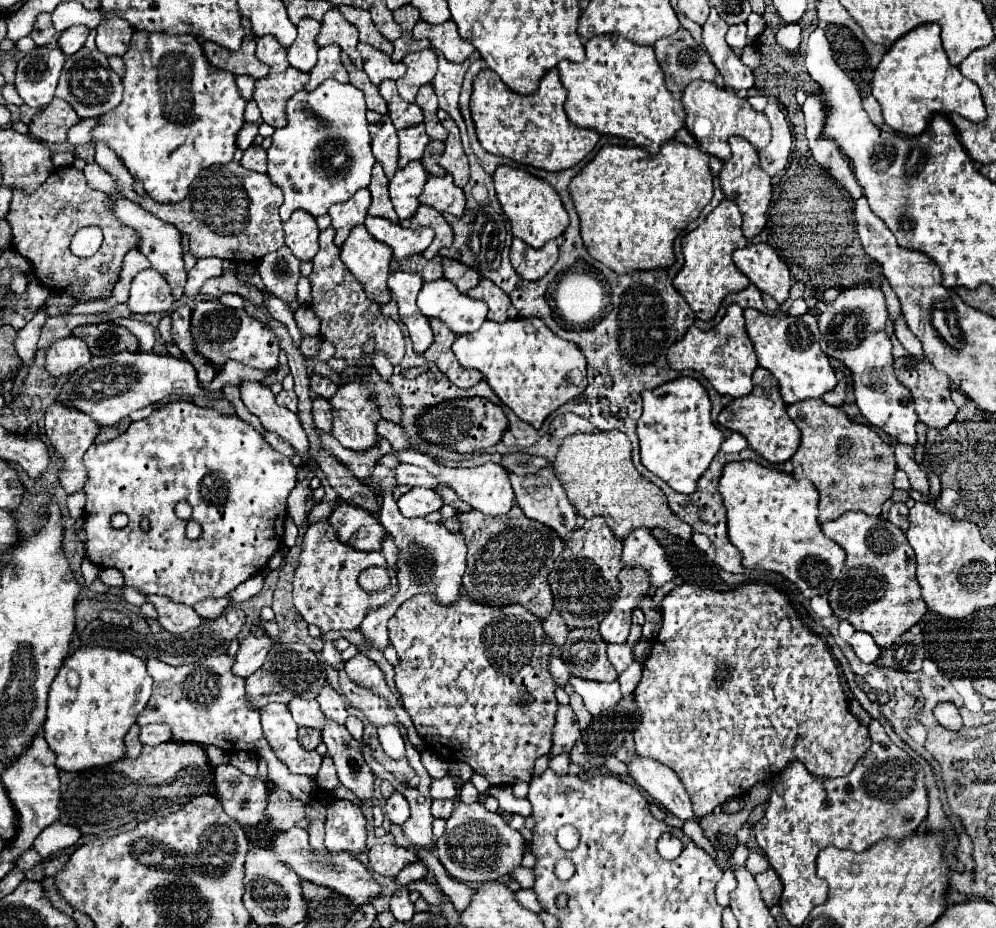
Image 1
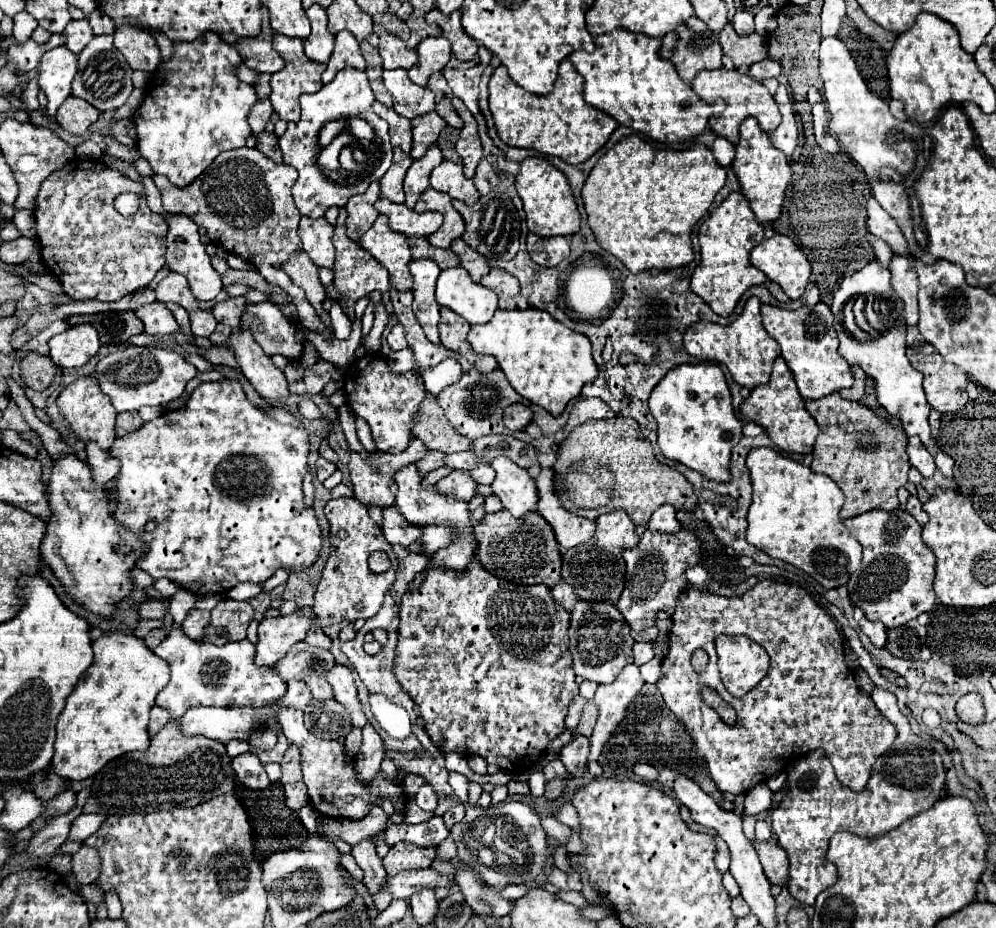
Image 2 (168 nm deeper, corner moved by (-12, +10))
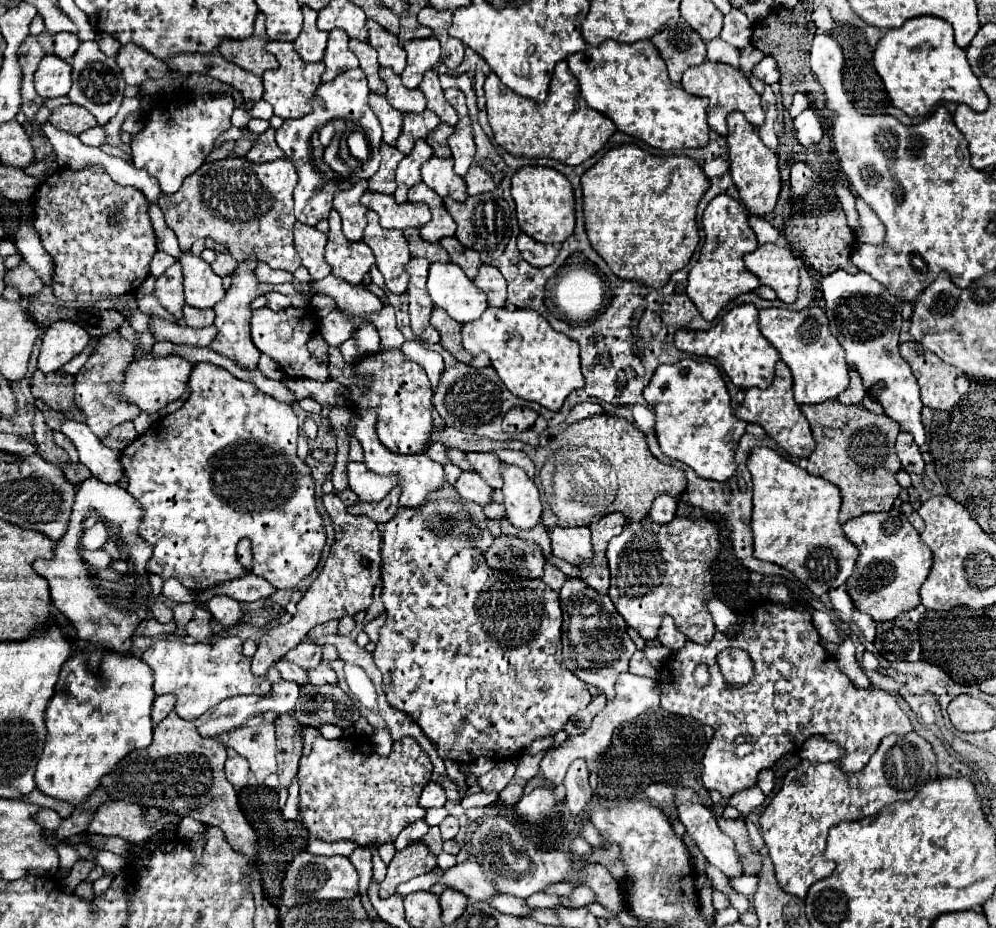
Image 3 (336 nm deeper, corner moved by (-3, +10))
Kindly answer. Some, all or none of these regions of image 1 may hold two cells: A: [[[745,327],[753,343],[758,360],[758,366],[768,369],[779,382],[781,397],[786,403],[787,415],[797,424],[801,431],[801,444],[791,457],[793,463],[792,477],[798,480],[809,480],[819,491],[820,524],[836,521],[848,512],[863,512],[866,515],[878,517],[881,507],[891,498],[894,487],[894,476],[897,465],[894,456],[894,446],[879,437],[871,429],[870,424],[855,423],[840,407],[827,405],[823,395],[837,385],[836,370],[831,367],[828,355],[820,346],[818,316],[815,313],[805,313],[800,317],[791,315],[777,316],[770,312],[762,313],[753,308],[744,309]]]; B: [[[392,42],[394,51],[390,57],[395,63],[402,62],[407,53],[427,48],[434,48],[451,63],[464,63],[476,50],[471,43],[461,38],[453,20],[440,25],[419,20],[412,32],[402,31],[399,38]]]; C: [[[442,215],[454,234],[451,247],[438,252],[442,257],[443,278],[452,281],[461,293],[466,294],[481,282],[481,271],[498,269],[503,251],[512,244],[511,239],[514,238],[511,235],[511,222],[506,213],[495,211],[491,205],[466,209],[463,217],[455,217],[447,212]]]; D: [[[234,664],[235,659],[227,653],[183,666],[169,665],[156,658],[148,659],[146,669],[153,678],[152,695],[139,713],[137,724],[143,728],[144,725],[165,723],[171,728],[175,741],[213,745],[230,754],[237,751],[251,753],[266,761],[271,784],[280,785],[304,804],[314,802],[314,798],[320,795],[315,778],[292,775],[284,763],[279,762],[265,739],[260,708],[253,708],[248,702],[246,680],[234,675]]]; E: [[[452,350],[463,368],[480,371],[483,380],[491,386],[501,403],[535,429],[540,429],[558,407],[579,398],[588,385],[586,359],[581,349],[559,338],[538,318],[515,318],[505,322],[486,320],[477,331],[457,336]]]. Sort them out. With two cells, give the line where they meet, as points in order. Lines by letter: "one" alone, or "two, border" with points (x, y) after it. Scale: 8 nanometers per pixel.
A: two, border (822, 398), (805, 398), (786, 405)
B: two, border (412, 32), (411, 34), (414, 38), (426, 38), (432, 47)
C: two, border (442, 258), (454, 258), (480, 273)
D: one
E: one

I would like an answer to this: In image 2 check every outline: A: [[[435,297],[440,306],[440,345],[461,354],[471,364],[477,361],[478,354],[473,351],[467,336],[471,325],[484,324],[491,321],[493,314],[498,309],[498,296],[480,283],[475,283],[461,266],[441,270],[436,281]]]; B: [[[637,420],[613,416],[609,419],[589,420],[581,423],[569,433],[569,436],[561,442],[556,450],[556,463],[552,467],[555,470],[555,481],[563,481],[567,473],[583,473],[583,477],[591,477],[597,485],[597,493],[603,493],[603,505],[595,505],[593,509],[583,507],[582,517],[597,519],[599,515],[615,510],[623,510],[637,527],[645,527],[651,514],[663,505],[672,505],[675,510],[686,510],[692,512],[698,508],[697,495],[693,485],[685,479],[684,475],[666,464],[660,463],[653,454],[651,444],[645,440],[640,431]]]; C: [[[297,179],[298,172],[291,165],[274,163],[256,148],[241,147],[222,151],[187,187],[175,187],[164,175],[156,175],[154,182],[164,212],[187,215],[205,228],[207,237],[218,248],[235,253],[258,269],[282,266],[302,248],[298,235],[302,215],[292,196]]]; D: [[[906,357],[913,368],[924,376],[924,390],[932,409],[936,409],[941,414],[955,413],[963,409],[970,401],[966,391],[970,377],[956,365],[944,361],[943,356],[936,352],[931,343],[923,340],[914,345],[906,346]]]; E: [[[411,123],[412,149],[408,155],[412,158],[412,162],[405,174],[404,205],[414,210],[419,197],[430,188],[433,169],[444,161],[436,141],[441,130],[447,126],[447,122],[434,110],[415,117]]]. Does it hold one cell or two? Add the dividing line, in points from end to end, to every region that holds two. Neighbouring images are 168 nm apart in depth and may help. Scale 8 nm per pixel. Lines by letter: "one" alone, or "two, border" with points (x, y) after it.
A: two, border (440, 306), (452, 309), (470, 325)
B: one
C: one
D: one
E: two, border (435, 144), (422, 156), (412, 160)

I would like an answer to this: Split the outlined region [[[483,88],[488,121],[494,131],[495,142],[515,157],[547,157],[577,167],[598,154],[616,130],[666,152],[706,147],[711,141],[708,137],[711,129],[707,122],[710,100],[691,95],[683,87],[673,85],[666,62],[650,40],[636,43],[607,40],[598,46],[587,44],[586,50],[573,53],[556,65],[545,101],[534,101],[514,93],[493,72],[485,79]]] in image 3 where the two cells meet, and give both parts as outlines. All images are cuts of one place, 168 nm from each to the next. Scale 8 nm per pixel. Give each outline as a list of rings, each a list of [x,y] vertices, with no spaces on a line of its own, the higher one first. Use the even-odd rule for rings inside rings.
[[[607,40],[598,46],[587,44],[586,50],[571,54],[566,62],[586,103],[609,117],[618,131],[666,152],[706,147],[711,141],[707,122],[710,100],[691,95],[683,87],[673,85],[666,62],[652,41],[619,43]]]
[[[566,60],[556,65],[545,101],[534,101],[514,93],[493,72],[485,79],[483,88],[495,142],[515,157],[547,157],[577,167],[598,154],[617,130],[609,117],[586,103]]]

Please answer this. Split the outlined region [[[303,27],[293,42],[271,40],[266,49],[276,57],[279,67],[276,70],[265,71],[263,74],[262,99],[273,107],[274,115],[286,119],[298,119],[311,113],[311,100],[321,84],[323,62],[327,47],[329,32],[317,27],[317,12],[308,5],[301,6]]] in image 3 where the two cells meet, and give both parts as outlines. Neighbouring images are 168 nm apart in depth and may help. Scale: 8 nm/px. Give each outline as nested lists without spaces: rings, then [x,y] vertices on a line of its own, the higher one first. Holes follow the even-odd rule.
[[[308,5],[301,6],[303,14],[303,27],[293,41],[295,51],[305,63],[319,63],[323,61],[327,47],[329,32],[317,27],[317,12]]]
[[[271,40],[266,49],[276,57],[279,67],[276,70],[265,71],[263,74],[262,99],[273,107],[274,115],[286,119],[298,119],[311,113],[311,100],[321,84],[325,63],[305,63],[295,51],[293,42]]]

